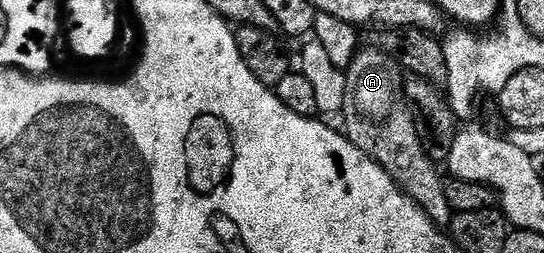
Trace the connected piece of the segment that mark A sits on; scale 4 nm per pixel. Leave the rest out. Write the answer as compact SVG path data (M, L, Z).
M381 49L375 51L359 50L351 65L345 71L347 93L340 112L341 118L346 118L344 134L358 151L363 151L369 159L374 159L390 174L392 181L407 195L420 210L428 216L439 229L449 228L452 212L448 199L444 197L444 175L429 157L426 156L418 130L416 129L416 115L406 97L407 84L402 83L404 72L402 67L391 55Z

